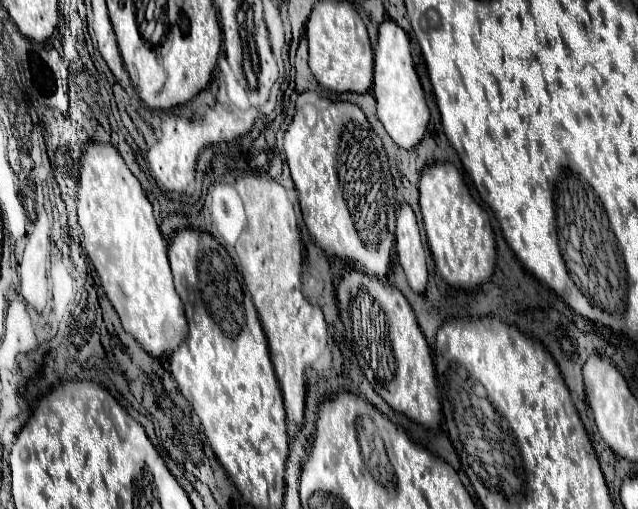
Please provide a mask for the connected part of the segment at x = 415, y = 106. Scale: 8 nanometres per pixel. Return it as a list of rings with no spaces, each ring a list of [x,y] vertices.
[[[386,18],[380,24],[378,46],[374,52],[372,92],[378,102],[378,120],[384,124],[388,136],[400,148],[408,150],[408,148],[416,146],[428,128],[430,110],[426,106],[424,90],[422,90],[422,84],[414,70],[414,62],[412,62],[412,54],[410,54],[410,40],[408,40],[406,32],[390,18]]]

